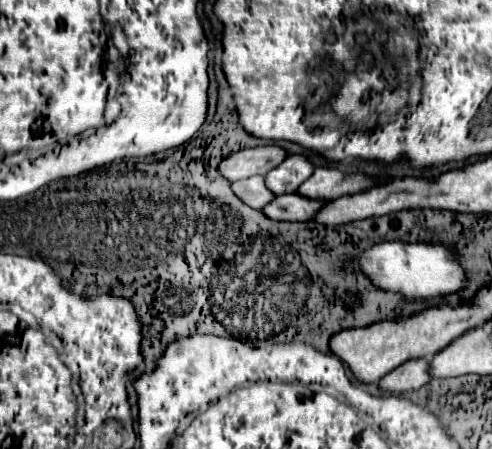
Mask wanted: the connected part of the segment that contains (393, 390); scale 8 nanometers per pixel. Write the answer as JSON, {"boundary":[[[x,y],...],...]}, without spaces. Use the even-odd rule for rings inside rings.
{"boundary":[[[410,360],[386,374],[378,386],[384,392],[390,394],[402,394],[402,392],[412,392],[422,388],[426,382],[430,382],[428,376],[428,362],[426,360]]]}

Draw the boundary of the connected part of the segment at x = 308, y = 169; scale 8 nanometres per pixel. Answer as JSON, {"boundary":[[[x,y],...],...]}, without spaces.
{"boundary":[[[304,154],[288,156],[280,166],[266,174],[266,186],[274,194],[290,194],[296,192],[298,186],[308,180],[314,172],[314,164]]]}

